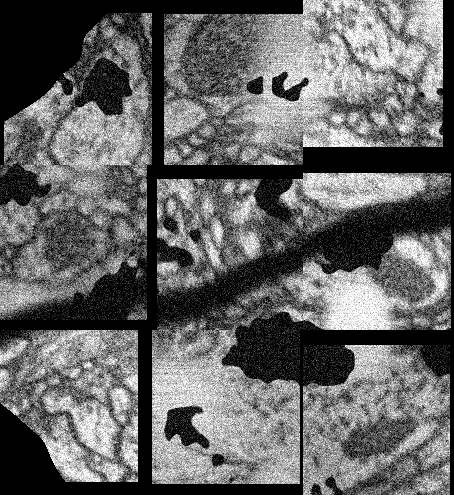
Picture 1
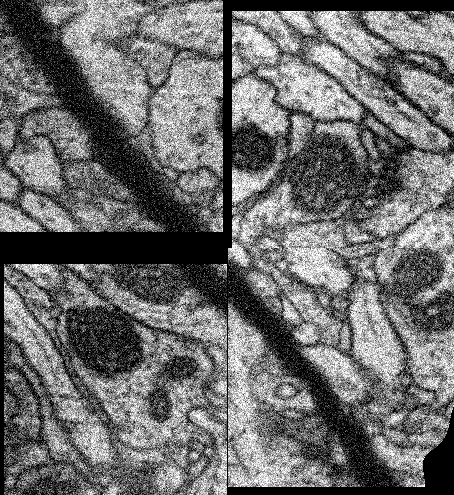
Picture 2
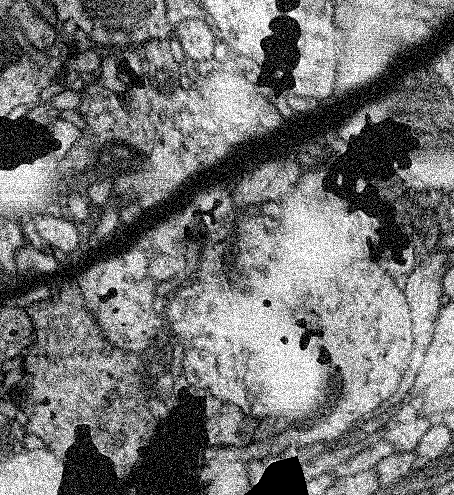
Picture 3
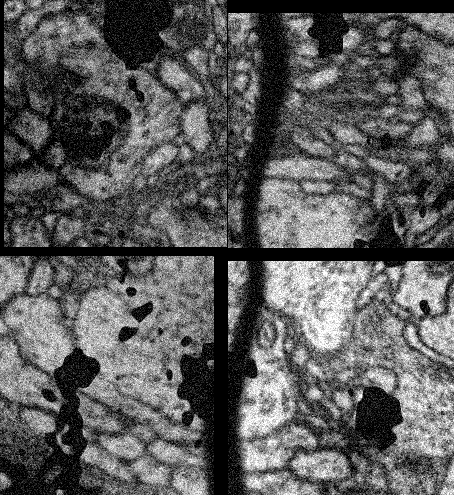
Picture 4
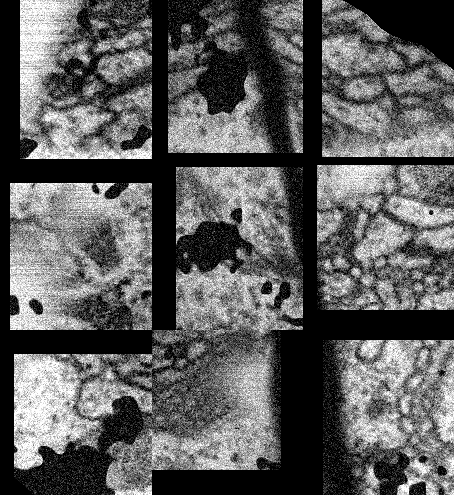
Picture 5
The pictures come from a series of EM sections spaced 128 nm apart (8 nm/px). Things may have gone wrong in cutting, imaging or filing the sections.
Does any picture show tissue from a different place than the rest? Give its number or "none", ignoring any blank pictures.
2

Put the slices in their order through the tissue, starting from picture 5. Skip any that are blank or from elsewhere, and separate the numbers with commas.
5, 3, 4, 1

